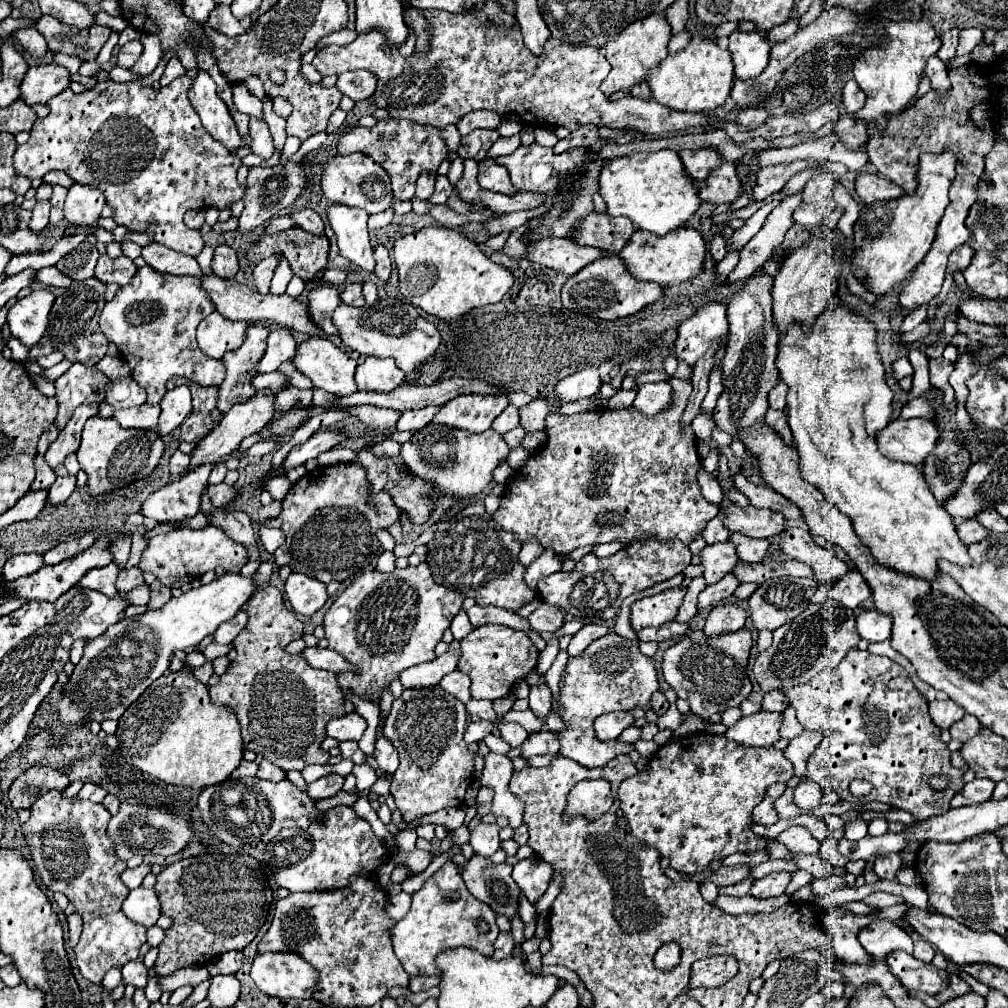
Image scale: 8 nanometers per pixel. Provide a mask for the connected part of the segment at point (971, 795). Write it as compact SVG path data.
M973 779L971 783L965 783L965 787L955 793L951 799L951 807L963 807L963 805L973 805L973 803L983 803L991 799L995 783L989 779Z

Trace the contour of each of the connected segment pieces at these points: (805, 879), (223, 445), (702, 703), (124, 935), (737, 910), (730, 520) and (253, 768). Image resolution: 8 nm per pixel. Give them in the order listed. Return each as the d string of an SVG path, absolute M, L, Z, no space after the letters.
M797 869L795 873L793 873L793 879L791 879L791 883L789 883L789 889L785 891L785 895L791 895L795 889L799 889L801 885L805 885L805 883L809 883L813 877L811 877L811 873L807 873L807 871L803 871L803 869Z
M257 391L249 401L245 403L239 403L239 405L233 405L227 415L217 423L217 429L213 429L211 437L203 437L197 447L191 451L191 465L189 465L189 471L197 469L199 465L205 465L205 463L217 463L221 457L225 457L227 453L231 453L233 449L239 447L239 443L253 435L253 433L259 433L275 415L275 405L273 405L273 393L271 391Z
M747 629L721 637L705 637L703 631L691 631L665 651L663 677L677 697L687 699L691 711L707 721L711 715L723 713L727 707L739 707L739 703L749 697L751 681L747 677L747 659L751 645L753 639Z
M47 791L33 803L29 821L21 825L41 883L53 893L65 893L83 917L83 933L75 947L75 959L81 975L93 983L101 983L111 967L121 967L137 959L147 931L121 911L121 903L129 891L119 875L127 869L127 863L115 857L113 843L105 833L109 817L111 813L103 805L77 797L67 799L57 791Z
M719 895L715 901L715 907L719 907L721 911L729 913L729 915L757 915L757 913L771 913L775 909L779 909L783 905L783 901L779 901L779 897L773 899L753 899L751 895L745 897L725 897Z
M725 507L725 527L729 531L739 531L749 537L771 539L785 531L785 517L777 511L757 509L757 507Z
M241 761L241 765L231 773L231 779L241 779L241 777L251 777L257 773L257 763L255 761Z

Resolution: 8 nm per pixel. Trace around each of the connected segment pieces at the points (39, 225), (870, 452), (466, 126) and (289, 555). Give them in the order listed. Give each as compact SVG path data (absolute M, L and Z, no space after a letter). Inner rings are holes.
M37 201L35 209L33 209L33 217L29 223L29 229L33 233L41 233L47 225L49 225L49 201Z
M831 303L817 319L809 333L803 333L799 325L793 325L779 341L779 353L775 365L781 379L787 383L787 421L793 431L795 449L801 461L801 477L819 487L823 495L853 521L855 533L871 549L873 557L881 557L891 569L915 575L921 579L933 579L937 573L937 561L947 559L957 565L971 565L967 547L961 543L955 531L953 519L933 497L921 467L905 465L887 459L877 447L877 433L887 427L891 419L893 393L885 383L885 369L877 355L877 331L867 319Z
M473 111L473 113L467 113L457 123L457 129L461 135L467 135L473 129L497 129L499 123L501 123L501 117L493 111Z
M337 463L329 467L319 467L305 477L301 477L285 495L281 501L281 513L273 519L267 519L267 527L277 527L285 533L287 541L283 547L279 547L275 555L277 567L291 567L293 573L305 573L317 581L323 581L329 585L331 581L345 581L355 575L359 575L375 557L379 551L379 529L389 529L391 525L401 521L401 511L393 503L393 497L387 491L381 491L379 495L369 495L369 483L365 477L365 471L357 463Z

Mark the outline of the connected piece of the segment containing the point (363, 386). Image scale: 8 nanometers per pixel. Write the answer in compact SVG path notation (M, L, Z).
M367 357L367 361L357 367L355 381L361 391L391 393L405 381L405 373L401 373L393 359Z

